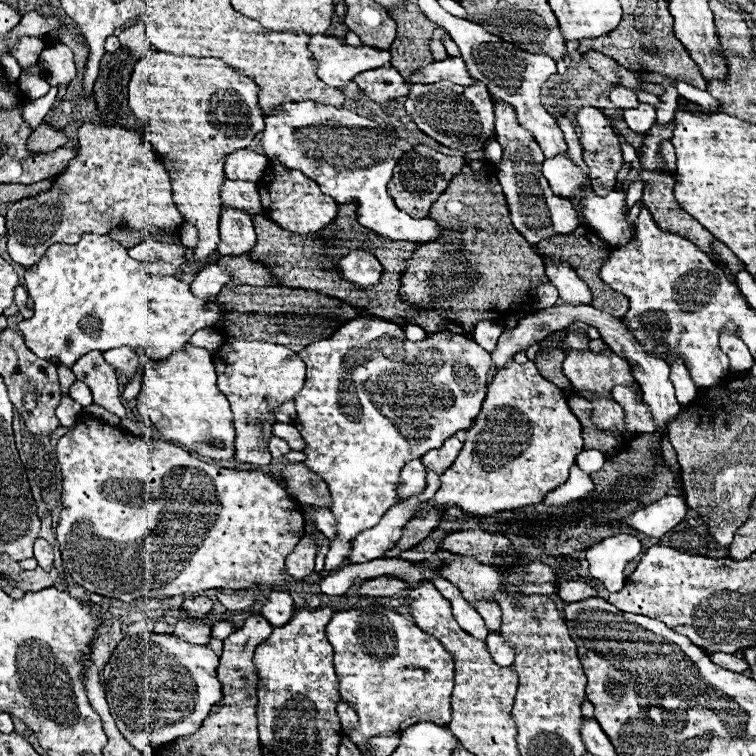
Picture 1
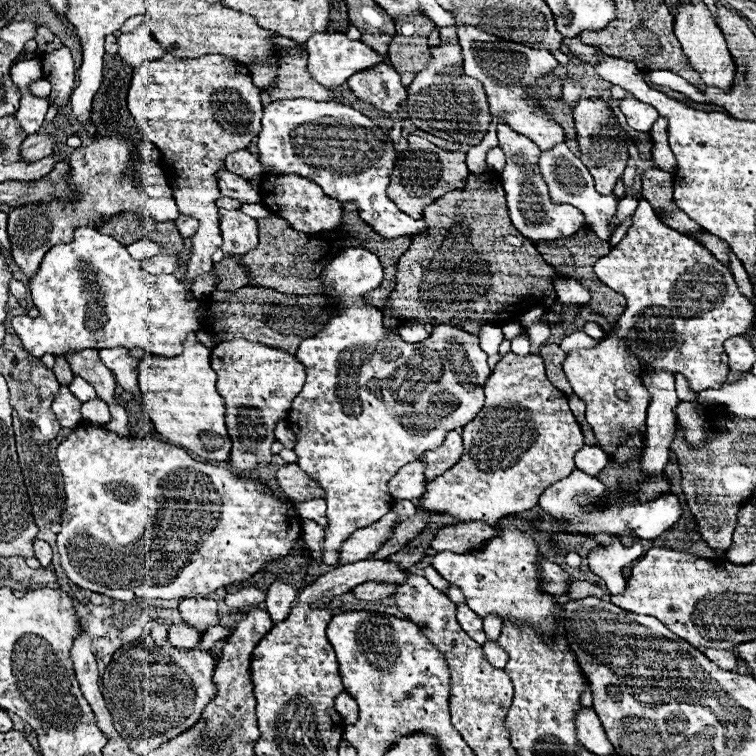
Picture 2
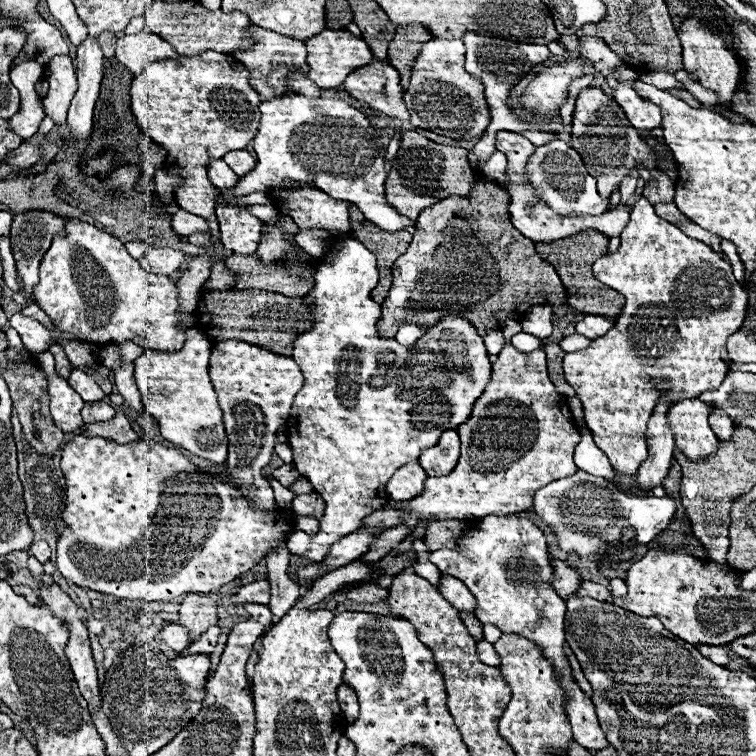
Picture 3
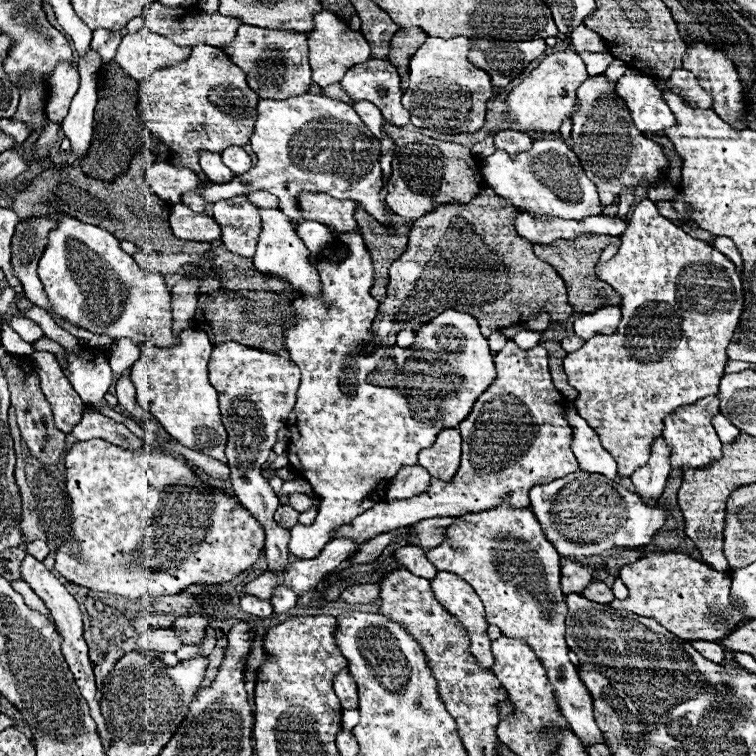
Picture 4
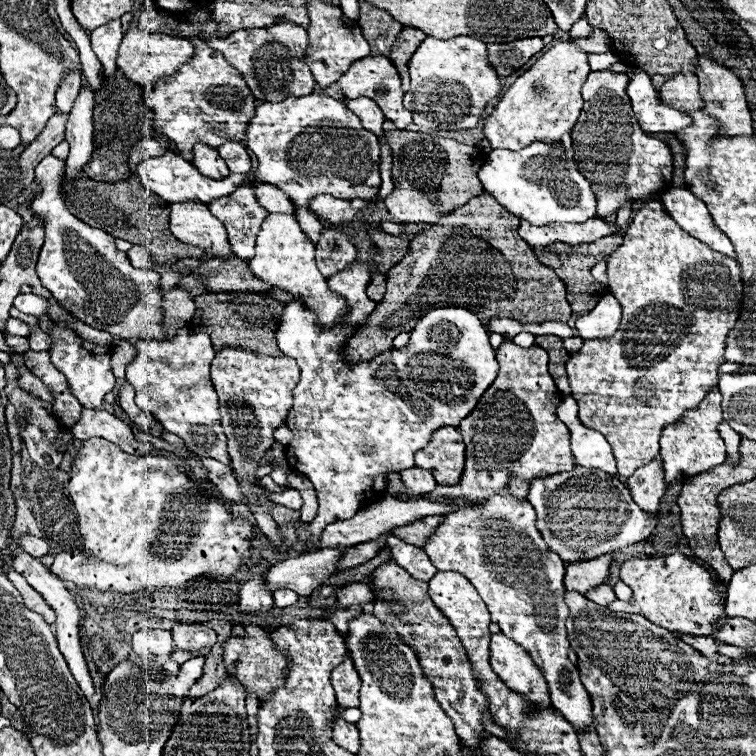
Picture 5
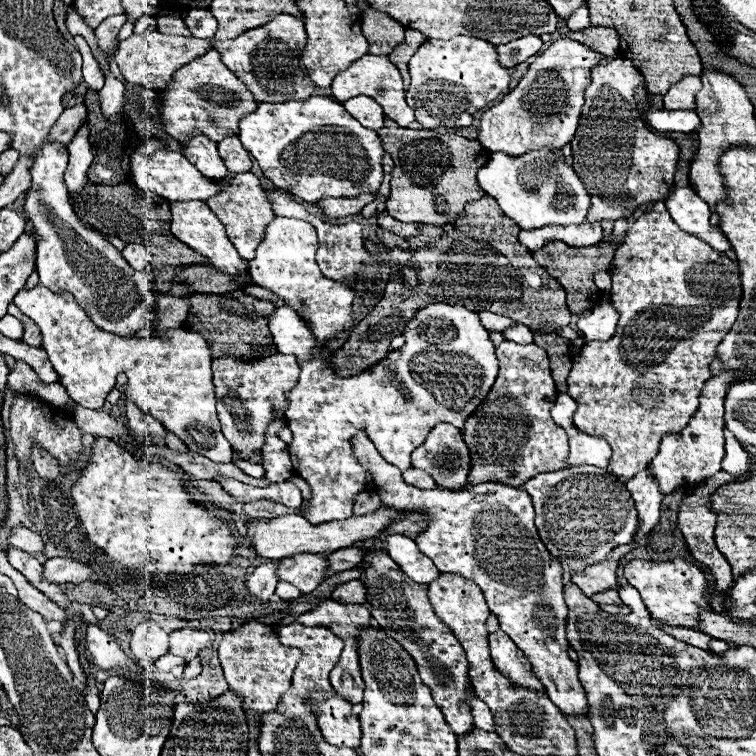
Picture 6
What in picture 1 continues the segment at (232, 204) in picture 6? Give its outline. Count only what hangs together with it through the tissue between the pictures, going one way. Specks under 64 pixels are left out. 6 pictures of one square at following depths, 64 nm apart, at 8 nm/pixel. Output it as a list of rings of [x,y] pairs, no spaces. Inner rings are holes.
[[[222,208],[220,216],[220,244],[216,252],[220,256],[242,256],[252,252],[256,244],[256,234],[250,216],[230,208]]]

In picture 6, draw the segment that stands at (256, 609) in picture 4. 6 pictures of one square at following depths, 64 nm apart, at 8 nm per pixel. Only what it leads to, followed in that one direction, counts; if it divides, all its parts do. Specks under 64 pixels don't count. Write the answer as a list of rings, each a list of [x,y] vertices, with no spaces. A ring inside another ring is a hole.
[[[276,562],[262,564],[262,566],[258,566],[248,576],[248,580],[246,580],[246,592],[250,594],[252,600],[268,602],[274,596],[276,584],[278,584],[278,580],[276,580]]]

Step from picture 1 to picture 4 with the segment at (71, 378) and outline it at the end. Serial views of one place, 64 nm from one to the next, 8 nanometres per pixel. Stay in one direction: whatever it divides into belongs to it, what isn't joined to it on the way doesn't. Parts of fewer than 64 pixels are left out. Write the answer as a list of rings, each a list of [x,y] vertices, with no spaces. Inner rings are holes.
[[[44,338],[44,340],[38,340],[38,342],[34,344],[34,350],[52,352],[52,354],[56,356],[60,368],[62,368],[62,370],[66,368],[66,352],[64,352],[64,348],[62,348],[58,342],[54,342],[54,340],[50,340],[50,338]]]

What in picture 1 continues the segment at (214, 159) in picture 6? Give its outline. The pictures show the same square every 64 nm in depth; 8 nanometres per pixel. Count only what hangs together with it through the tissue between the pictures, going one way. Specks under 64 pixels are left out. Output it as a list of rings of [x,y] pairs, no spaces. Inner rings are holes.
[[[224,180],[222,186],[222,202],[238,212],[246,212],[250,218],[264,214],[260,206],[260,194],[254,182],[232,182]]]

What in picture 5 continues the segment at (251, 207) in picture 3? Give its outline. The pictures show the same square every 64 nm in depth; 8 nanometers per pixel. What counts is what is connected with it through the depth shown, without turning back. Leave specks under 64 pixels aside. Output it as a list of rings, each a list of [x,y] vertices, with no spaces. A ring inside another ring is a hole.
[[[268,212],[268,216],[262,222],[260,236],[256,240],[256,256],[250,260],[250,268],[260,280],[290,292],[294,300],[308,304],[320,316],[320,322],[324,322],[328,328],[334,326],[336,318],[342,314],[346,306],[344,298],[328,290],[326,278],[320,274],[314,260],[314,244],[310,244],[310,240],[300,230],[292,214]]]

